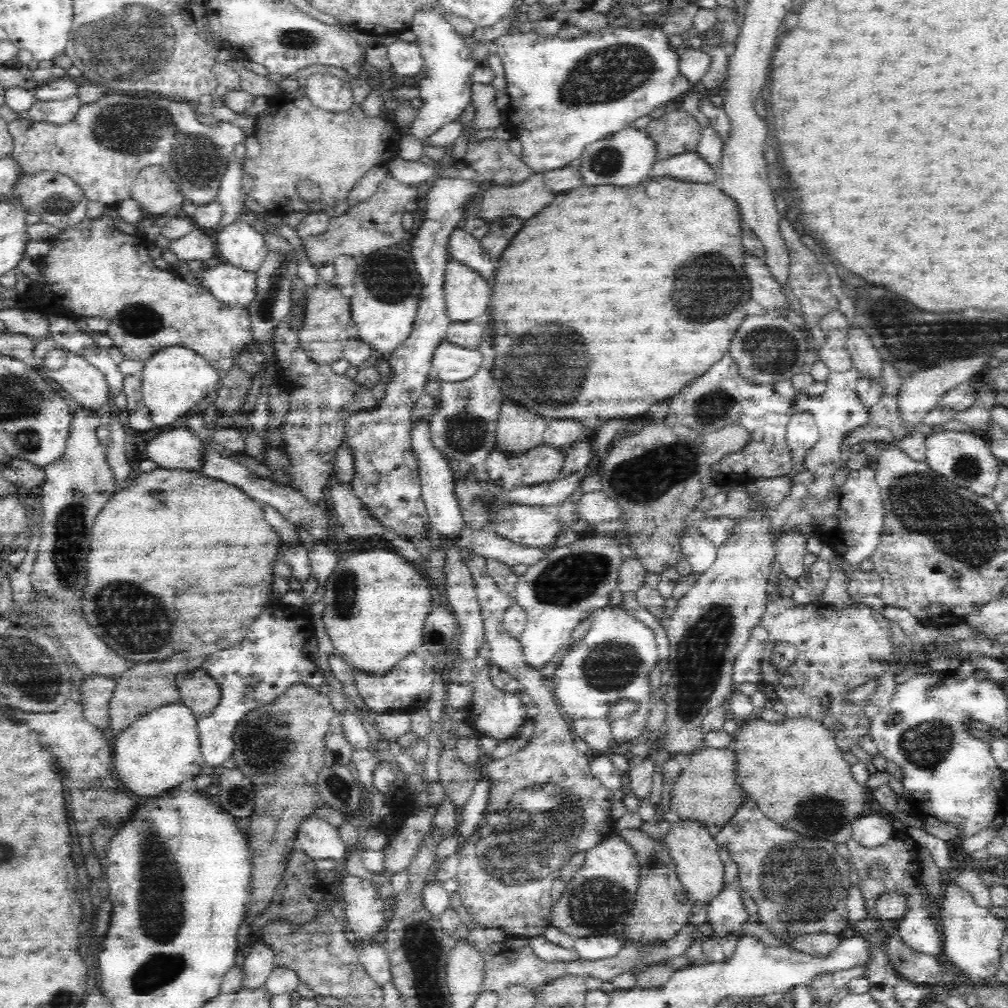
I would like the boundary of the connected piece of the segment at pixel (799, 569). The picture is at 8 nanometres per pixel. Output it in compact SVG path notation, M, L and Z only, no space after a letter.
M794 527L779 533L774 544L776 551L775 560L780 564L780 570L788 578L800 578L807 574L808 569L804 566L804 556L807 554L807 540Z

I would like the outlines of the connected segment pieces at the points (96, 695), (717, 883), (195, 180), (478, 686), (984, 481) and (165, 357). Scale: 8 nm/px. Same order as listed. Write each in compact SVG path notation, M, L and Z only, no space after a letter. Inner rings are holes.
M84 676L81 682L80 702L84 718L98 730L108 734L108 710L117 679L110 676Z
M671 818L669 832L664 836L665 848L674 860L680 883L695 904L712 902L724 888L725 864L720 861L719 849L714 837L696 820Z
M112 94L82 104L78 114L62 125L32 118L12 121L8 125L14 139L11 156L29 176L55 170L75 179L90 202L112 206L131 196L131 186L141 170L158 165L179 186L184 199L203 207L217 201L223 172L234 157L234 148L247 136L230 123L200 123L196 114L196 105L188 102Z
M453 651L445 673L446 683L471 684L473 686L475 692L473 699L462 711L462 715L464 716L464 722L470 723L474 727L477 736L494 738L500 743L517 738L514 732L528 720L527 705L520 701L518 693L508 693L492 685L489 665L481 656L463 660Z
M941 430L925 438L926 459L928 466L956 486L971 490L980 496L991 496L998 484L1002 464L989 449L989 445L974 432Z
M168 346L158 350L152 358L148 358L143 364L141 378L141 393L144 405L150 412L150 418L154 427L178 425L183 419L195 410L196 405L208 396L212 390L217 390L223 374L214 369L213 364L204 360L196 351L184 346Z

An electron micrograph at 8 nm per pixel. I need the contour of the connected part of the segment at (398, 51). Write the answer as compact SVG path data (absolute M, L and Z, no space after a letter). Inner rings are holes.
M398 38L388 46L391 69L402 77L414 77L424 69L420 47Z

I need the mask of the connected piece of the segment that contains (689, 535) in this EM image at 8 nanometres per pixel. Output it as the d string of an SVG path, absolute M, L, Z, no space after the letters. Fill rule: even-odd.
M698 525L686 527L681 532L681 554L692 565L692 572L706 572L717 558L718 549L698 529Z

